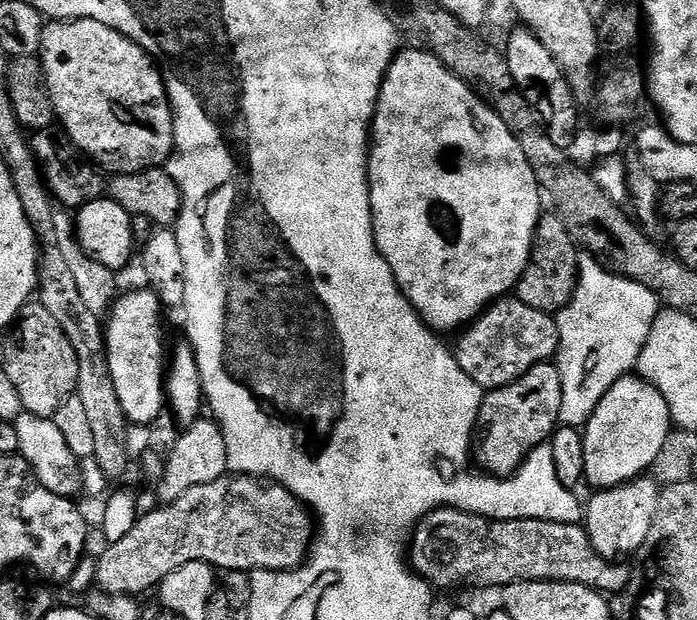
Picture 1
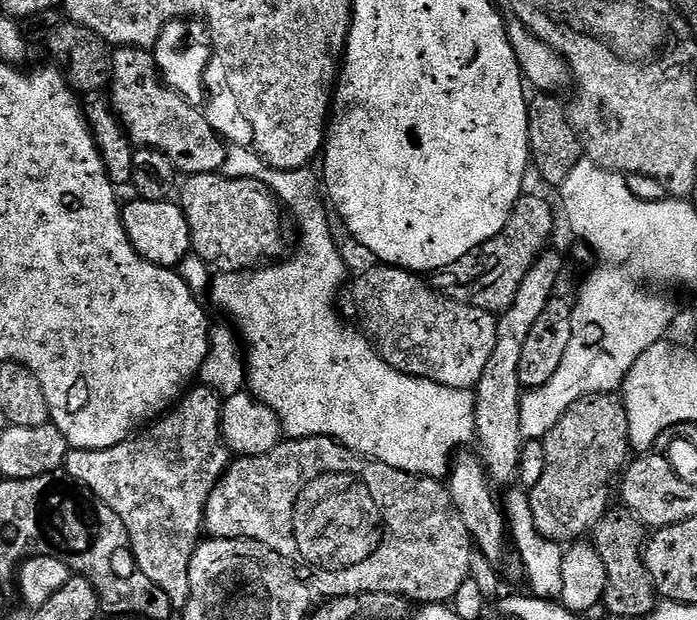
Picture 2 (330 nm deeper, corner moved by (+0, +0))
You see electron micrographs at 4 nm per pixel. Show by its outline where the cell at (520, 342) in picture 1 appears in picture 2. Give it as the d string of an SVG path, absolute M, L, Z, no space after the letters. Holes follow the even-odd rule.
M375 265L366 271L354 286L354 302L364 320L363 331L373 347L390 366L400 373L420 377L451 389L471 391L480 384L486 365L493 356L494 346L498 342L498 318L495 313L480 307L466 306L448 296L437 292L435 287L426 286L417 273L392 265Z

